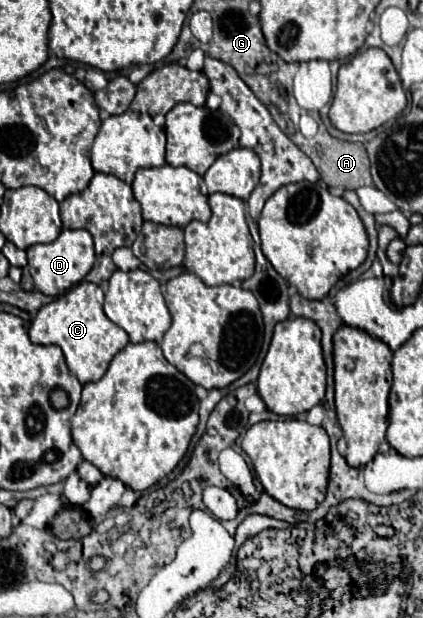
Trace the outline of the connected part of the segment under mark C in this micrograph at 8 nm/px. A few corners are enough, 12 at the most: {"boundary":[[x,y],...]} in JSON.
{"boundary":[[80,281],[40,307],[30,341],[58,345],[82,385],[130,341]]}

